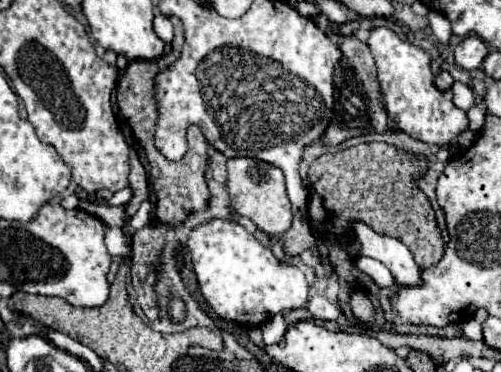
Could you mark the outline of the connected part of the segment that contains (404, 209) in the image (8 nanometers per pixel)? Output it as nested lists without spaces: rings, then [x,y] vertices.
[[[384,142],[360,144],[360,146],[352,146],[334,154],[328,152],[320,156],[308,170],[308,176],[312,180],[308,210],[310,210],[314,232],[326,234],[326,236],[342,236],[344,232],[352,228],[354,220],[364,220],[376,234],[392,236],[392,238],[398,238],[402,244],[406,244],[420,268],[434,266],[444,254],[444,240],[442,240],[442,232],[438,228],[436,214],[428,198],[420,192],[420,188],[414,182],[414,178],[420,176],[426,170],[426,166],[428,166],[426,158],[408,156]]]

